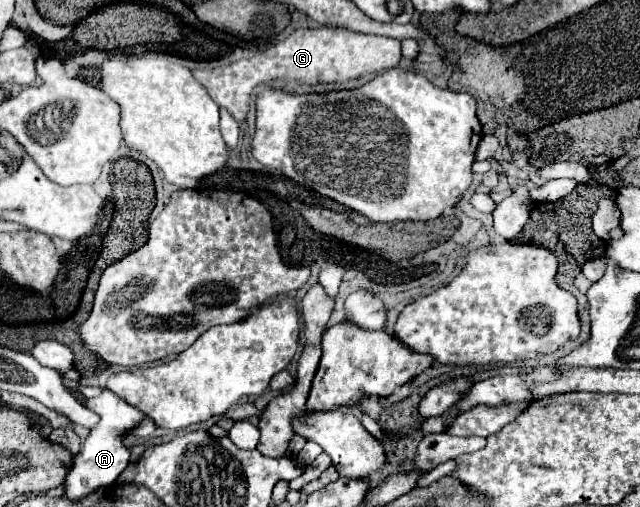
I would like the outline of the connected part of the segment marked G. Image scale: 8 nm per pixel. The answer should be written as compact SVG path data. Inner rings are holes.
M317 27L317 29L297 29L293 31L285 41L279 41L277 45L269 47L267 51L251 57L251 59L241 59L233 65L227 67L219 67L219 69L211 69L211 71L195 71L195 77L203 83L203 87L209 91L209 95L213 97L213 101L217 105L223 105L231 111L231 115L241 121L245 119L247 113L247 103L249 103L249 95L253 91L255 85L259 83L269 83L269 81L283 81L283 88L289 93L301 95L311 93L328 93L334 91L335 82L347 81L347 79L355 79L361 75L371 75L371 73L379 73L379 71L387 71L397 67L401 61L401 43L397 39L391 37L383 37L383 35L365 35L365 33L355 33L355 31L347 31L343 27ZM292 79L299 79L298 84L292 84Z

